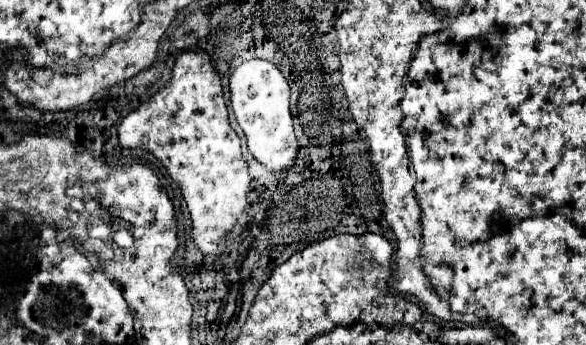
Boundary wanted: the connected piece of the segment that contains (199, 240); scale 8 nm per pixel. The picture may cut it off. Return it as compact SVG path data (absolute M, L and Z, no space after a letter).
M184 52L178 56L176 66L172 70L170 82L148 102L140 104L134 112L130 112L118 126L118 138L120 146L124 148L136 148L144 146L150 150L168 170L172 180L180 186L182 196L186 200L186 206L190 210L192 218L192 238L196 246L210 256L224 252L224 236L236 220L240 218L246 196L250 192L250 178L246 170L246 162L242 160L240 152L240 138L228 124L228 110L222 98L222 86L220 78L214 72L210 58L200 52Z

